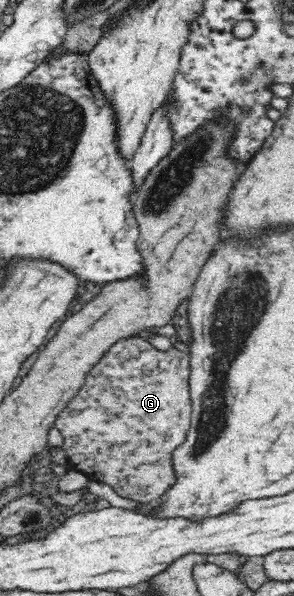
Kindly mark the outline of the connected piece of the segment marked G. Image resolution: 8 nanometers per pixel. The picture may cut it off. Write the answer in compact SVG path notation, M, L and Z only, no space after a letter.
M128 337L111 344L99 362L91 366L83 386L59 412L54 423L64 439L62 448L72 469L85 473L90 481L109 485L121 498L135 502L148 503L166 494L176 478L171 466L171 454L179 444L186 442L189 433L192 415L190 368L187 353L175 348L159 350L145 338Z

